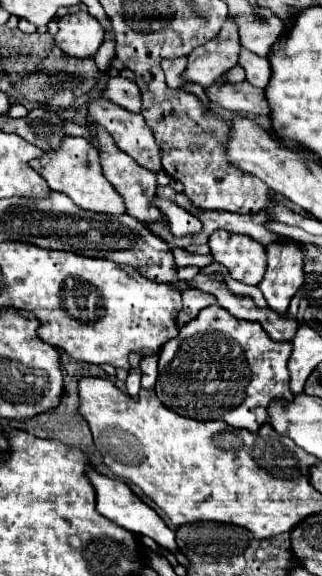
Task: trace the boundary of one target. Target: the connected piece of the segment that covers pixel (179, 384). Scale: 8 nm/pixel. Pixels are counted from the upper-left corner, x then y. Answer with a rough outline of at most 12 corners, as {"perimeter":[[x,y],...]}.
{"perimeter":[[220,306],[168,340],[156,396],[256,432],[290,402],[290,342]]}

